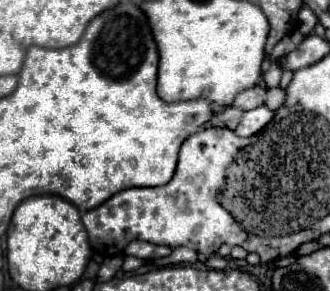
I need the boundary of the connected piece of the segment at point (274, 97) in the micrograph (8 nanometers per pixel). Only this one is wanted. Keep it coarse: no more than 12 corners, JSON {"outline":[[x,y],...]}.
{"outline":[[281,88],[267,90],[265,106],[277,110],[285,102]]}

